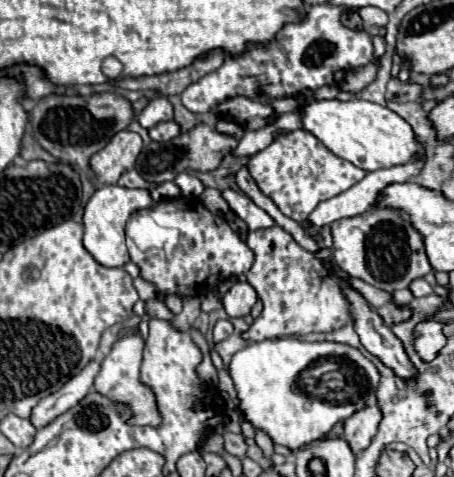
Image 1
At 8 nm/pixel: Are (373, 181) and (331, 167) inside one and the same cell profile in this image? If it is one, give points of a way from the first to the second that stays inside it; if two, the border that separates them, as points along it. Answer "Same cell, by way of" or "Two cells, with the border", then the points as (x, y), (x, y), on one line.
Two cells, with the border (307, 221), (308, 216), (316, 209), (320, 202), (345, 192), (354, 184), (360, 182), (360, 180), (363, 180), (367, 173)

